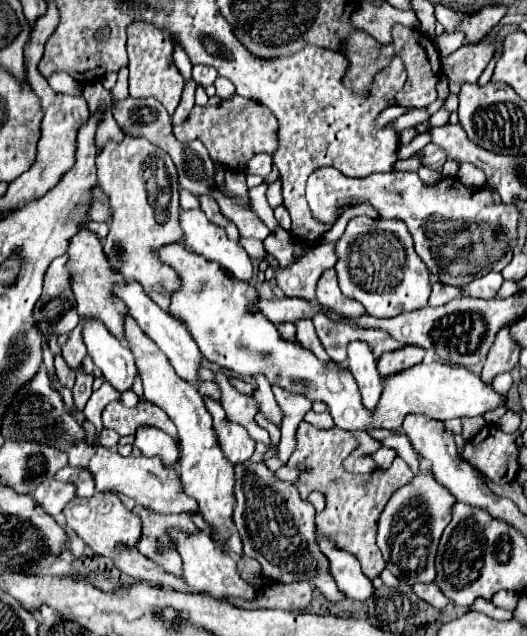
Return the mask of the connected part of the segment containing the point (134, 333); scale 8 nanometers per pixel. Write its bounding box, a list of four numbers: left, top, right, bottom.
[125,317,235,543]

